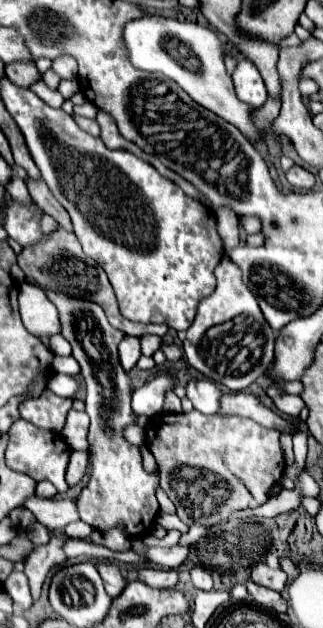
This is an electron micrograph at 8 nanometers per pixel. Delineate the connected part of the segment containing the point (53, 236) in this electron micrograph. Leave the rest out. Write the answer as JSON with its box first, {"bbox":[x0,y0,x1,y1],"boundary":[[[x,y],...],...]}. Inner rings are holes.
{"bbox":[18,227,168,337],"boundary":[[[58,227],[50,235],[44,235],[38,243],[24,247],[20,251],[20,255],[18,255],[18,265],[26,273],[28,281],[34,281],[34,283],[46,285],[46,287],[58,287],[60,291],[68,291],[68,295],[76,295],[76,297],[84,297],[84,299],[100,303],[104,307],[112,327],[118,327],[126,335],[142,337],[146,333],[154,333],[154,335],[164,337],[166,331],[168,331],[166,325],[144,325],[144,323],[128,321],[118,309],[116,295],[112,291],[112,285],[110,285],[104,269],[94,259],[84,255],[78,237],[74,233],[70,233],[70,231],[64,231],[62,227]]]}

